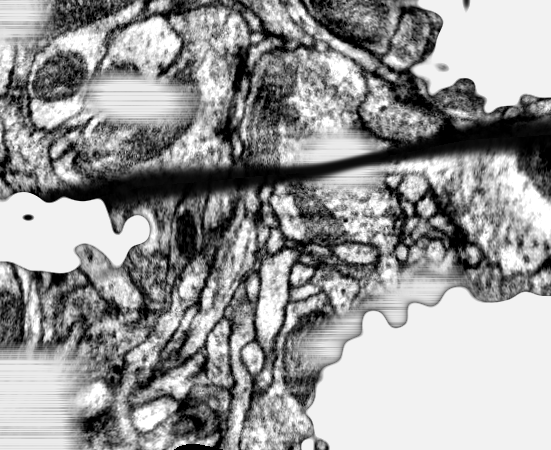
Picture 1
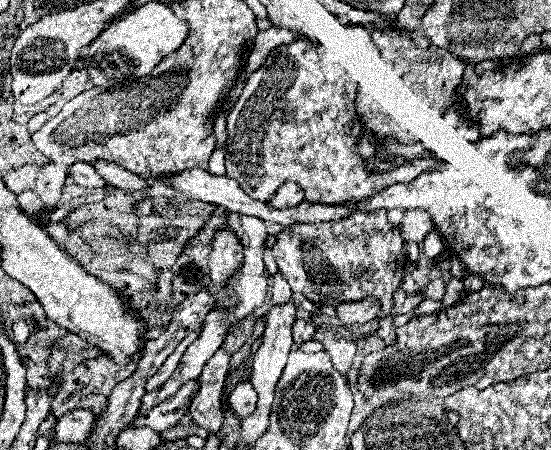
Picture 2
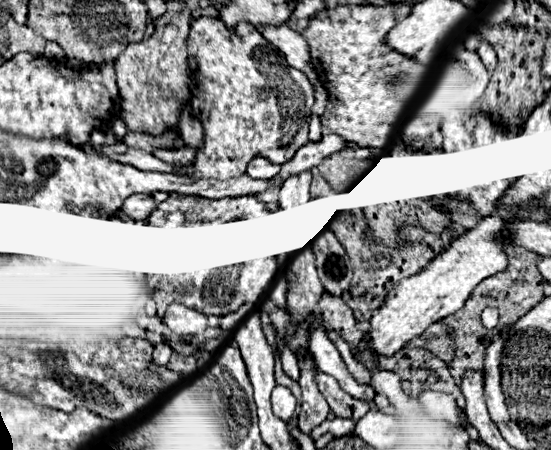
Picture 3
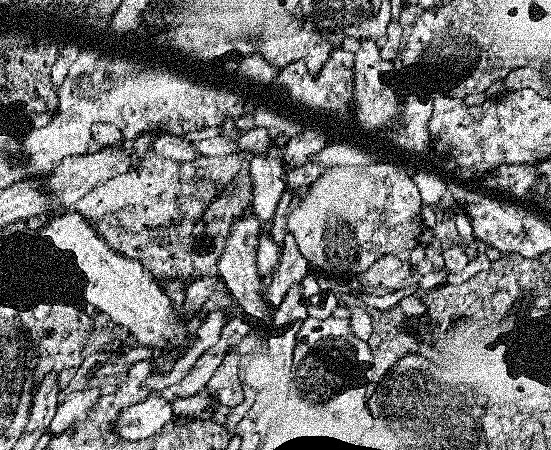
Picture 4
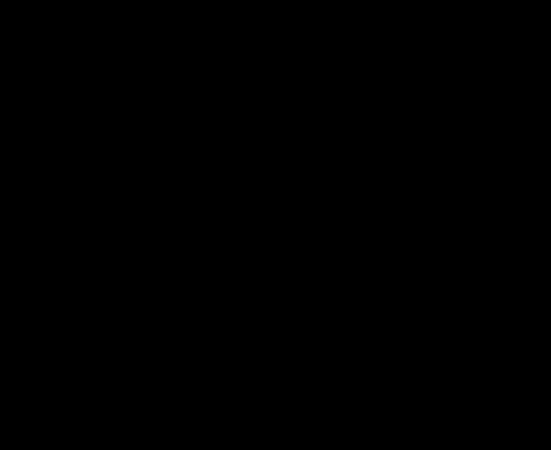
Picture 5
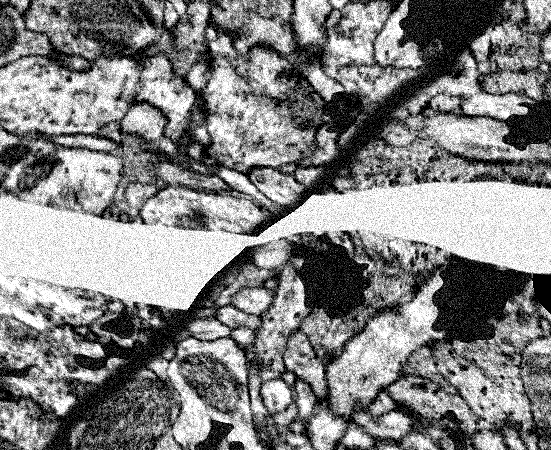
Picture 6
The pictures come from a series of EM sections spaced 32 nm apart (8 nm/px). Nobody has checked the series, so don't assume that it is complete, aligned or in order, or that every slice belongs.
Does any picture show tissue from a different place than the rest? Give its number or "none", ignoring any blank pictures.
none

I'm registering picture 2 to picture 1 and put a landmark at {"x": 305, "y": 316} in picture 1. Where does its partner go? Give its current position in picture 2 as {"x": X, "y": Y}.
{"x": 304, "y": 369}

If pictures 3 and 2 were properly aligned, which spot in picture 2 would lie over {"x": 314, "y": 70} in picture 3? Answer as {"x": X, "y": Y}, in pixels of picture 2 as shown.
{"x": 242, "y": 72}

